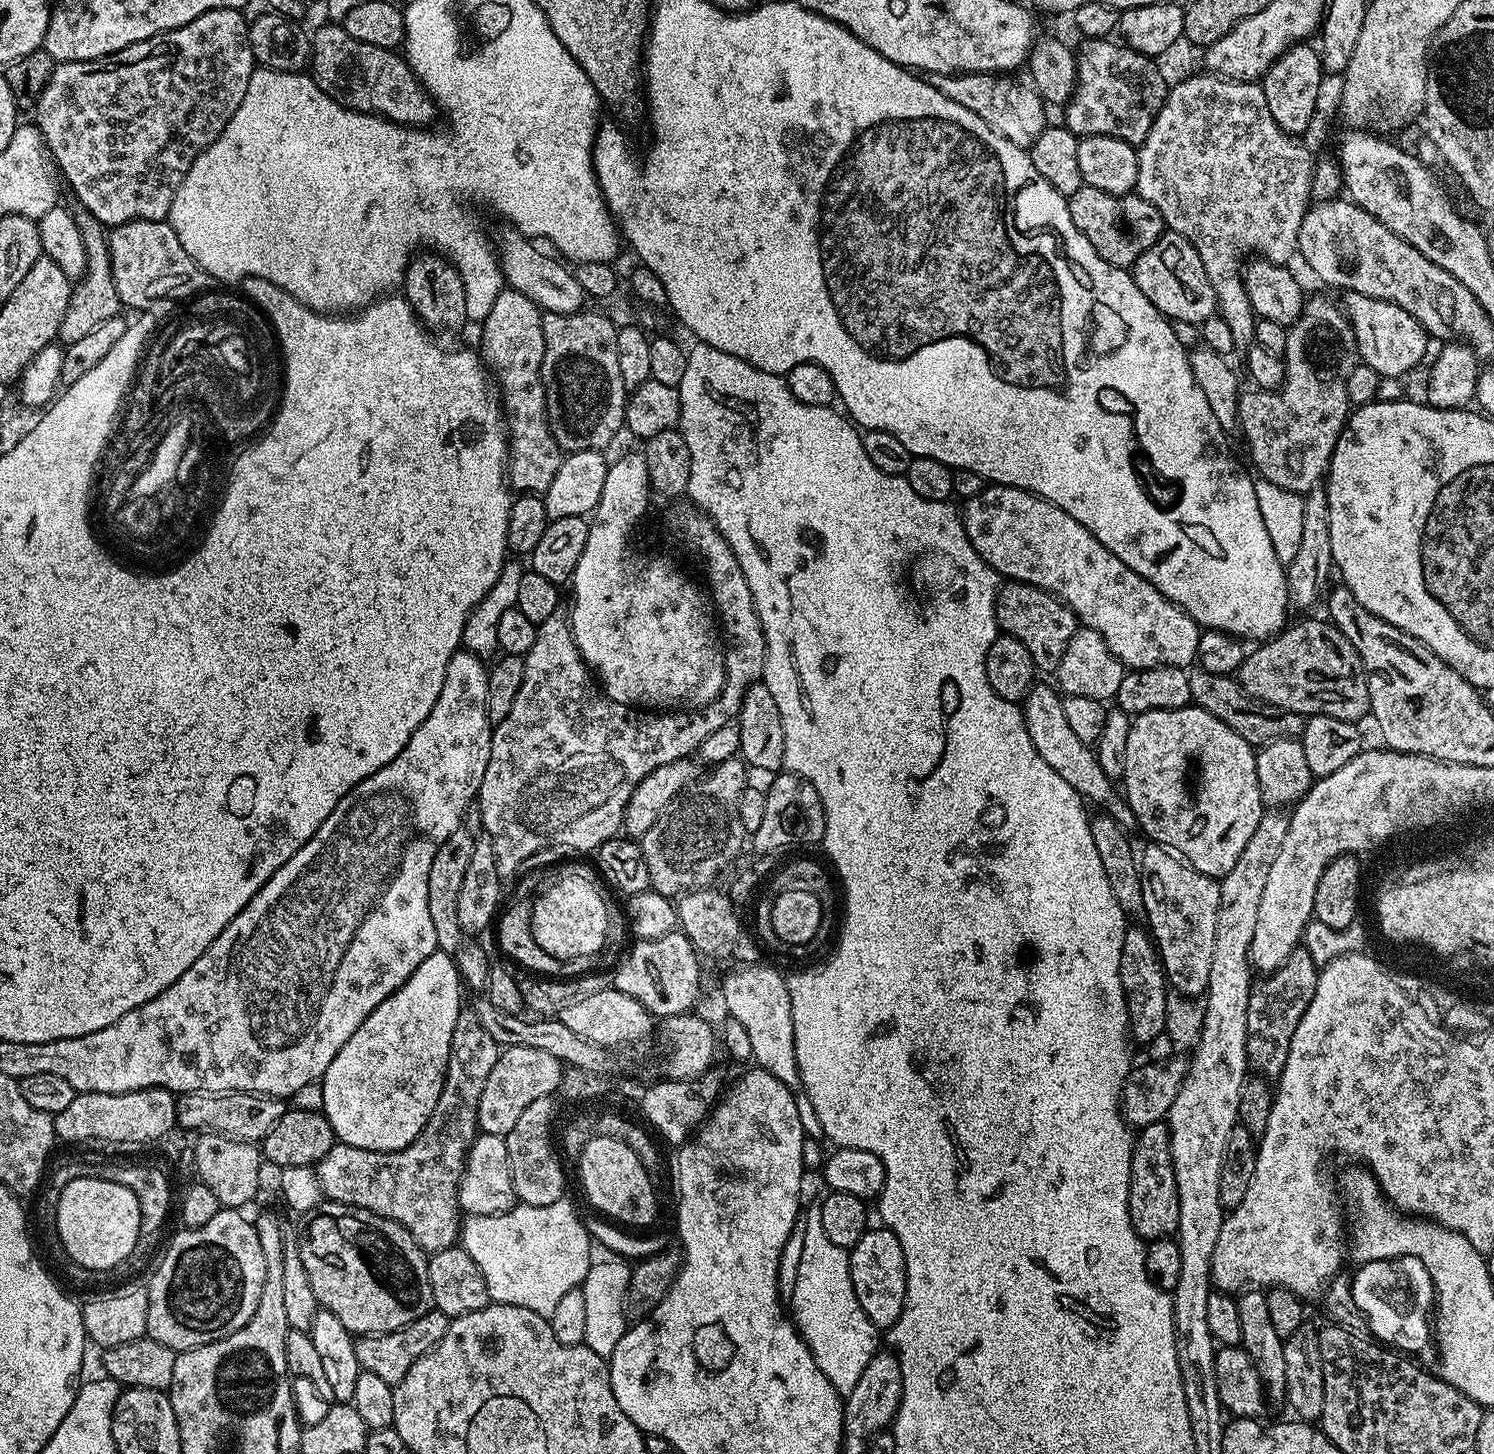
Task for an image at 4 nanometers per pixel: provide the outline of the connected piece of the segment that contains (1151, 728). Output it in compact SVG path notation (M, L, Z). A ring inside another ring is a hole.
M1185 706L1182 708L1166 708L1164 710L1150 710L1139 713L1132 720L1130 734L1126 734L1126 750L1124 751L1124 783L1123 795L1126 797L1128 809L1132 811L1132 819L1149 837L1149 841L1155 842L1179 856L1185 864L1189 864L1194 870L1213 878L1223 878L1234 869L1234 864L1238 862L1242 850L1246 849L1246 844L1250 836L1258 829L1258 824L1262 815L1262 797L1260 795L1260 783L1256 773L1256 755L1253 745L1242 739L1226 722L1214 718L1204 708L1195 706Z

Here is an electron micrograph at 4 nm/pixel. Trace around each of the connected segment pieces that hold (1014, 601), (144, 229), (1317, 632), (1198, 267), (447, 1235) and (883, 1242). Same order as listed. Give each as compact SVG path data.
M1008 582L999 589L996 600L996 614L998 624L1007 635L1018 638L1026 650L1030 650L1030 658L1034 658L1037 669L1041 673L1055 673L1056 668L1062 662L1062 656L1066 654L1066 648L1070 638L1075 634L1078 627L1078 617L1060 597L1053 592L1047 592L1045 588L1036 588L1032 584L1021 584L1019 582Z
M129 220L109 232L108 246L116 298L135 310L145 309L158 300L180 302L207 289L210 278L201 272L182 249L171 223L159 220Z
M1324 618L1304 620L1301 624L1294 625L1289 632L1286 631L1261 643L1264 645L1257 652L1249 651L1245 655L1238 673L1240 685L1257 701L1265 700L1266 703L1273 704L1276 708L1285 708L1288 712L1319 714L1353 722L1360 722L1364 715L1367 717L1372 707L1370 673L1364 666L1364 657L1350 642L1350 638L1346 638L1340 628Z
M1175 234L1161 236L1160 241L1153 248L1146 250L1146 254L1142 254L1136 259L1134 279L1138 290L1142 290L1144 297L1157 308L1161 317L1167 318L1169 321L1177 322L1176 320L1181 320L1184 324L1200 326L1217 315L1215 290L1206 274L1206 266L1202 262L1196 247L1192 245L1190 240L1186 240L1182 236Z
M461 1007L452 1035L444 1089L438 1098L438 1106L434 1106L434 1114L418 1138L397 1152L362 1150L358 1146L339 1142L333 1144L314 1168L323 1195L325 1192L330 1199L336 1200L332 1202L352 1208L365 1208L398 1222L419 1242L425 1253L453 1247L458 1240L462 1212L450 1188L448 1192L444 1185L440 1163L444 1160L444 1151L456 1132L456 1123L464 1107L480 1103L482 1090L486 1090L486 1078L490 1078L490 1070L494 1070L494 1062L498 1062L501 1051L502 1045L490 1038L475 1007Z
M883 1226L869 1227L850 1249L848 1265L854 1294L858 1294L858 1302L862 1310L866 1310L870 1322L874 1322L877 1330L891 1328L902 1314L906 1298L906 1258L896 1235Z

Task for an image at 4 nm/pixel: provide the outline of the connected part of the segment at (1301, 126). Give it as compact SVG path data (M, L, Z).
M1296 42L1291 46L1285 47L1284 51L1277 56L1276 61L1270 65L1268 71L1265 72L1262 77L1266 103L1270 106L1270 112L1272 112L1274 118L1285 132L1291 134L1307 133L1309 121L1311 121L1312 117L1317 115L1318 112L1316 99L1320 100L1322 96L1319 90L1319 84L1326 75L1325 69L1320 69L1320 58L1322 62L1322 56L1319 56L1310 45L1304 43L1305 42Z

